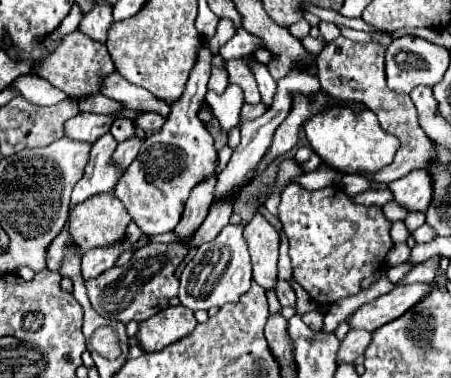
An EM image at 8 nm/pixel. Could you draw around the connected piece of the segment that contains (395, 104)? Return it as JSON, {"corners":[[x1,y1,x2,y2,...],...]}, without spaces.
{"corners":[[339,36,333,42,325,44,323,52,317,58,317,70,319,70,319,82,323,92,341,100,359,100,369,108,375,108,375,114,383,120,383,130,399,138,401,146,395,154,395,160,383,170,379,170,377,176,373,176,377,182,389,184,409,174,411,170,429,168,435,164,433,144,417,122,417,110,411,98,401,96,399,92,389,92,389,88,385,88,385,46,377,42,359,44,345,36]]}

